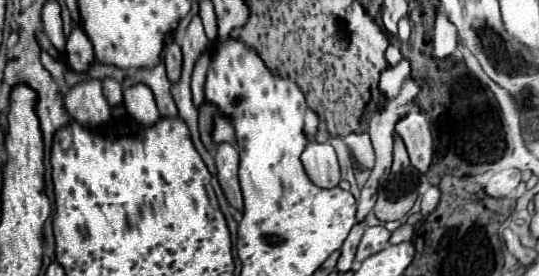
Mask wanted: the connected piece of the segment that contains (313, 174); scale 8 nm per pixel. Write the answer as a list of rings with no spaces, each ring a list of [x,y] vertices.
[[[308,142],[300,156],[308,178],[320,188],[334,188],[340,182],[340,168],[336,152],[330,142]]]

